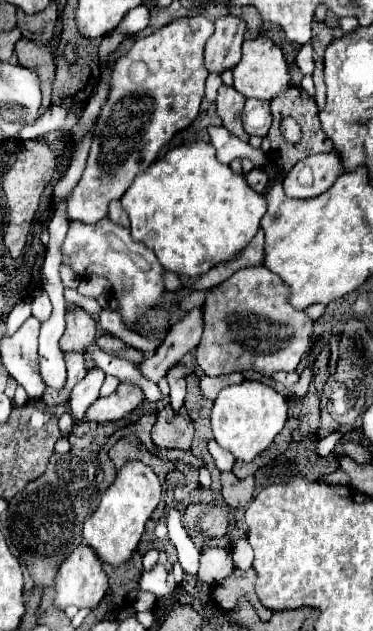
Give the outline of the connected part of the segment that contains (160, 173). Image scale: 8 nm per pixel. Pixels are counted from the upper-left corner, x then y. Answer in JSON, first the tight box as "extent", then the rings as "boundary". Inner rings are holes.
{"extent":[122,142,266,276],"boundary":[[[194,142],[190,146],[170,150],[162,160],[138,174],[122,196],[122,206],[130,218],[132,238],[152,248],[164,270],[184,276],[202,276],[216,264],[238,258],[244,246],[250,244],[260,228],[260,218],[266,212],[266,196],[254,192],[246,184],[244,174],[236,174],[230,166],[220,164],[212,144]]]}

